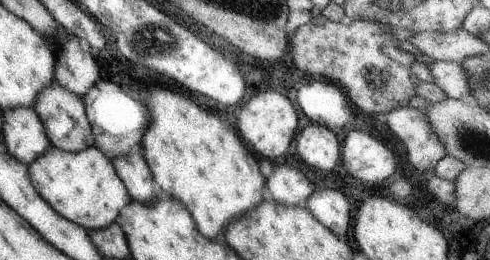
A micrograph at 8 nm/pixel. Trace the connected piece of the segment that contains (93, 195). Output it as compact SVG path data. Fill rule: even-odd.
M52 146L27 166L30 182L41 197L62 218L89 230L98 230L115 222L119 210L131 200L130 193L116 174L111 159L98 146L77 153Z

